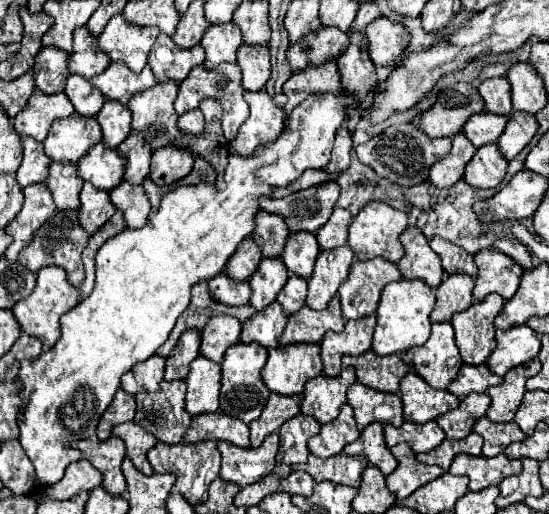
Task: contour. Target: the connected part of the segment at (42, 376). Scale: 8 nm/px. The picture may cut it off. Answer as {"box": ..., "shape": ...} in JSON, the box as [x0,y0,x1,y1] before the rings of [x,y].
{"box":[19,93,359,485],"shape":[[[323,93],[307,97],[293,109],[289,125],[275,143],[261,147],[251,159],[229,155],[229,163],[223,173],[223,191],[205,183],[193,187],[181,185],[163,197],[159,211],[149,215],[145,227],[135,231],[123,229],[97,251],[97,279],[93,293],[61,317],[61,339],[53,345],[53,349],[41,353],[33,361],[23,361],[19,369],[19,381],[23,385],[19,391],[19,399],[23,401],[23,409],[19,413],[19,443],[31,459],[37,481],[41,485],[59,483],[65,467],[81,459],[81,451],[73,449],[71,443],[91,439],[95,435],[103,411],[109,407],[113,395],[119,389],[121,375],[127,373],[135,363],[145,361],[157,353],[157,349],[167,341],[171,329],[175,327],[177,317],[187,309],[191,287],[197,281],[211,279],[221,273],[241,239],[253,233],[253,217],[259,211],[257,199],[261,195],[271,195],[273,185],[289,185],[309,167],[323,169],[331,157],[335,131],[347,117],[347,109],[355,109],[357,105],[359,103],[347,95],[335,97],[331,93]]]}

